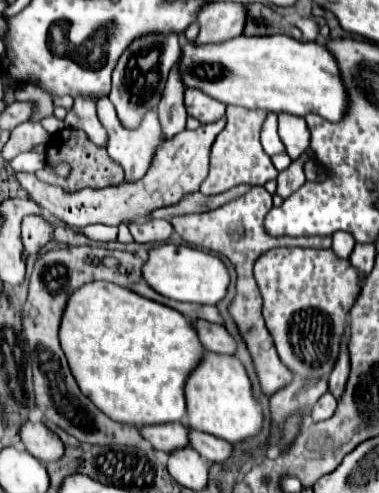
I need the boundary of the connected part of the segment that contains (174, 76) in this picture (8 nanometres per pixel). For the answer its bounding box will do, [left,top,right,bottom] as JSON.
[158,66,186,138]

